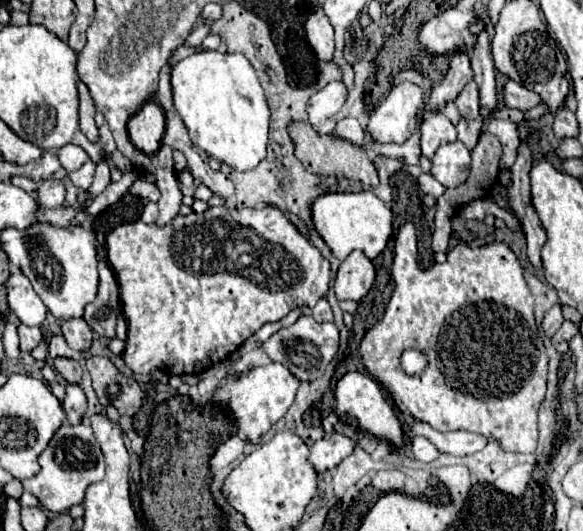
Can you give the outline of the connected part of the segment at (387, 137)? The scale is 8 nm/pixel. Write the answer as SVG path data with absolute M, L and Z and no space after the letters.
M401 82L393 86L389 96L371 112L369 134L377 142L403 144L409 136L411 122L415 124L415 114L423 106L423 92L411 82Z

